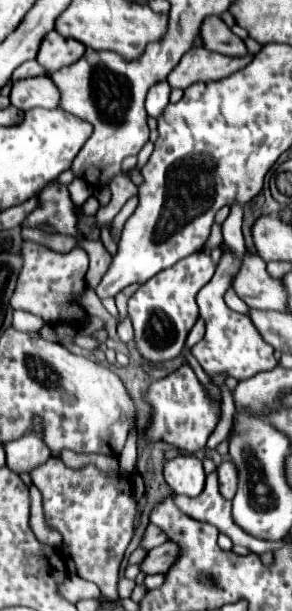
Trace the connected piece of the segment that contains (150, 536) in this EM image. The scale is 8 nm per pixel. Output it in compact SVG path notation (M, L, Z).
M150 523L148 529L146 529L146 533L144 533L142 547L146 547L146 549L154 549L154 547L166 543L166 541L168 541L168 537L164 537L164 531L162 531L160 527L156 527L156 525Z

